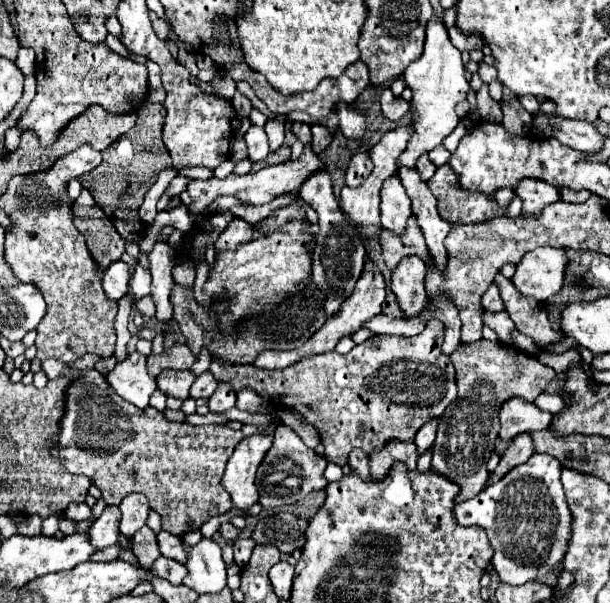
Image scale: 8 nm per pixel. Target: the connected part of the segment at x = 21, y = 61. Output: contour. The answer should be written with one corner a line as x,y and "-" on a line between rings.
20,47
16,65
20,65
20,69
22,69
24,75
34,73
34,51
32,49
26,49
26,47

